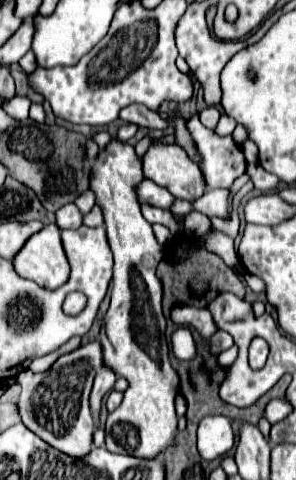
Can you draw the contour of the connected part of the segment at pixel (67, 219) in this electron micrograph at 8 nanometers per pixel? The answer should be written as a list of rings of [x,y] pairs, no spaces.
[[[73,203],[61,207],[61,209],[55,213],[55,223],[57,223],[57,227],[59,227],[61,231],[63,231],[63,229],[77,229],[77,227],[81,225],[81,219],[83,219],[83,215],[81,215],[81,211],[79,211]]]

